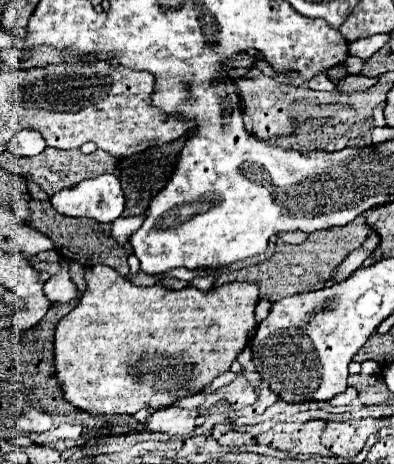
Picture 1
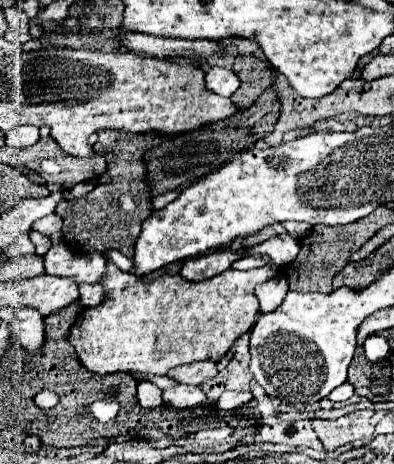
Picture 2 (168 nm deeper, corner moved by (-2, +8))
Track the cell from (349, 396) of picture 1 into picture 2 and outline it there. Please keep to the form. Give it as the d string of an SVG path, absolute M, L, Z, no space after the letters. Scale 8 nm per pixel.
M344 382L342 386L334 388L334 390L332 390L332 394L330 394L328 398L330 398L332 402L346 402L348 398L352 398L352 394L354 394L354 388L352 388L352 384Z

